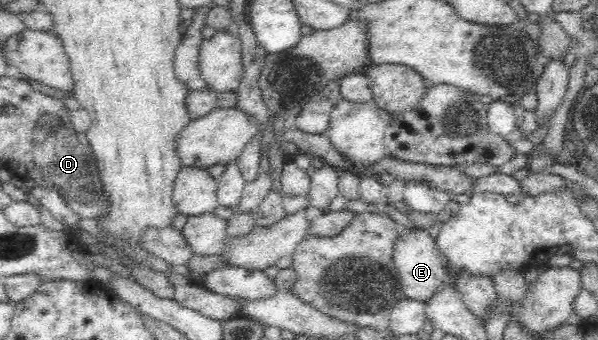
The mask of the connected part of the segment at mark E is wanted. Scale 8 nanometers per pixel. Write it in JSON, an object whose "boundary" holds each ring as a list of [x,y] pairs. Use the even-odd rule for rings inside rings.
{"boundary":[[[411,227],[403,229],[393,243],[393,261],[400,278],[400,287],[407,298],[427,302],[446,279],[443,256],[436,245],[436,238],[427,229]]]}

